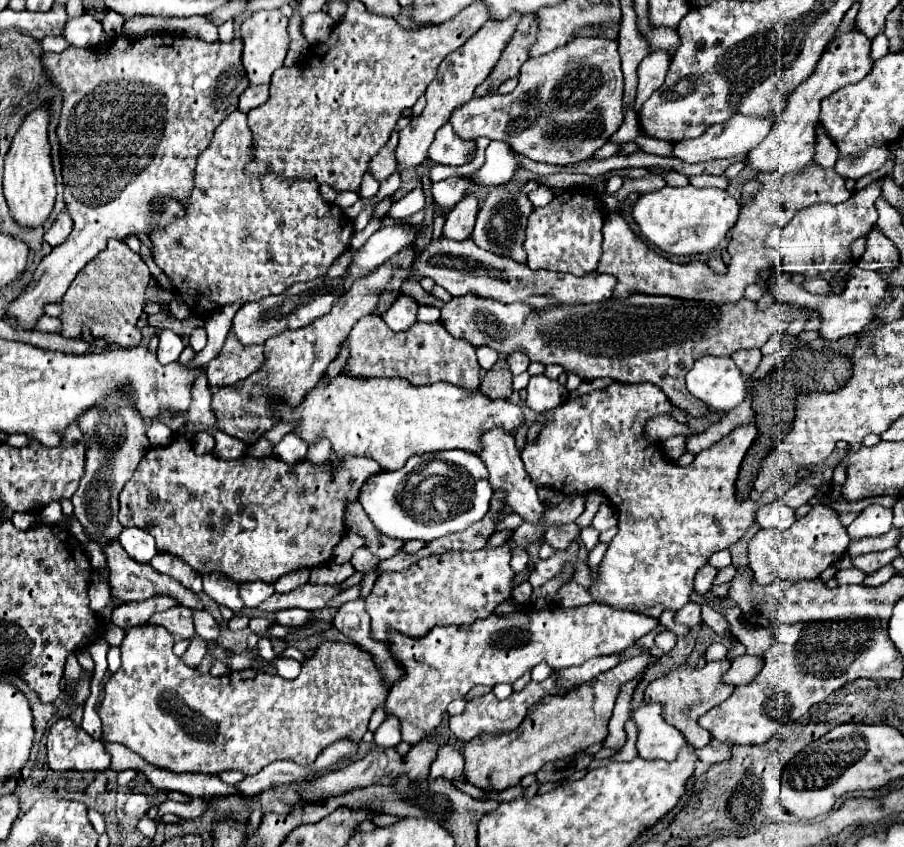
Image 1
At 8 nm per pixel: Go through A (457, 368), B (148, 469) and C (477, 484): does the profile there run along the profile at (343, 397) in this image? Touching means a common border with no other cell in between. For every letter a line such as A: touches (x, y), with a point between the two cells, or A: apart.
A: touches (411, 382)
B: touches (361, 455)
C: touches (431, 452)

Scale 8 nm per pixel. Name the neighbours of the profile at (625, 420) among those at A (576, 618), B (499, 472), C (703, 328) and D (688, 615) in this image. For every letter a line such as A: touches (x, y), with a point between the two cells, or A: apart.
A: touches (609, 605)
B: touches (527, 472)
C: touches (653, 385)
D: touches (683, 605)

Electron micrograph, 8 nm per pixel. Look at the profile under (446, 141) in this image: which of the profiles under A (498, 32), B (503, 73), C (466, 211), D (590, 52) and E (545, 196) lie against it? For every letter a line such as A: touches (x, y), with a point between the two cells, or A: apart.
A: touches (433, 139)
B: apart
C: apart
D: touches (457, 133)
E: apart

